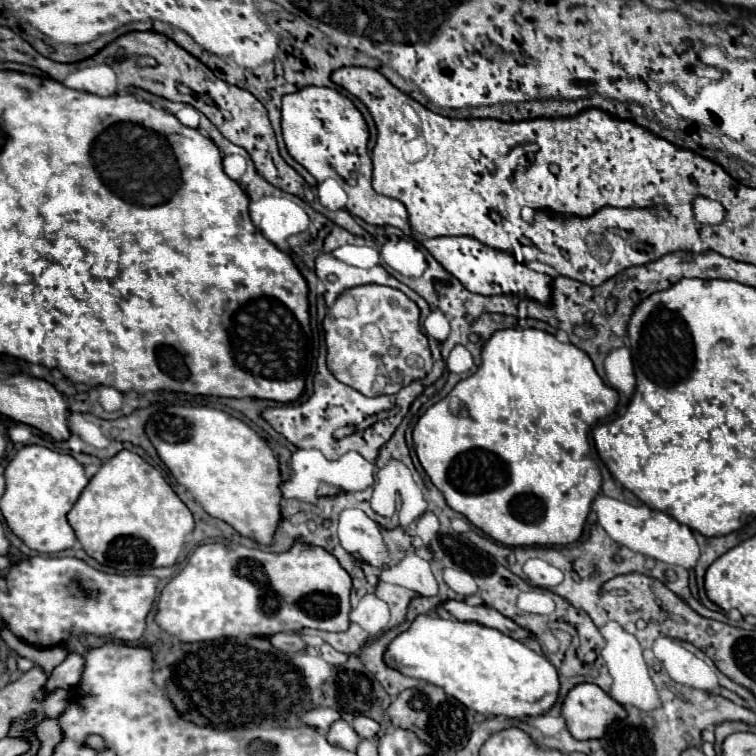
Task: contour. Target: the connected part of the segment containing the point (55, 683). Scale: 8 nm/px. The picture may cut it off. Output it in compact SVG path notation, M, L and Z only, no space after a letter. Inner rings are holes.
M69 652L67 658L51 672L45 688L55 690L55 688L61 686L65 690L71 690L79 682L81 670L83 670L83 656L75 654L75 652Z

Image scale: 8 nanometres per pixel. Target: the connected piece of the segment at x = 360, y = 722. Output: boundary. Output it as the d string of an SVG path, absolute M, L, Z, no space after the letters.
M365 716L355 718L355 720L353 720L353 728L355 728L355 732L357 732L361 738L367 738L367 740L371 740L371 738L375 738L375 736L379 734L379 724L377 724L375 720L365 718Z

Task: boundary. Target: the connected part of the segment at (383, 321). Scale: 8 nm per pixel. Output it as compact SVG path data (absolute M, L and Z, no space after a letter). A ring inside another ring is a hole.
M365 284L365 286L355 286L345 290L335 300L333 308L327 312L323 320L323 328L325 328L329 370L339 382L355 388L365 396L397 394L401 388L409 386L411 382L425 378L433 366L429 340L419 326L419 308L415 302L411 302L403 292L395 288Z

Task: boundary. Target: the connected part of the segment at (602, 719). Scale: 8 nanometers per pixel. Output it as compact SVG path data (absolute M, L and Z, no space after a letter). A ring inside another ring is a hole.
M597 684L575 686L561 710L569 732L577 740L599 740L615 720L625 720L627 712Z

